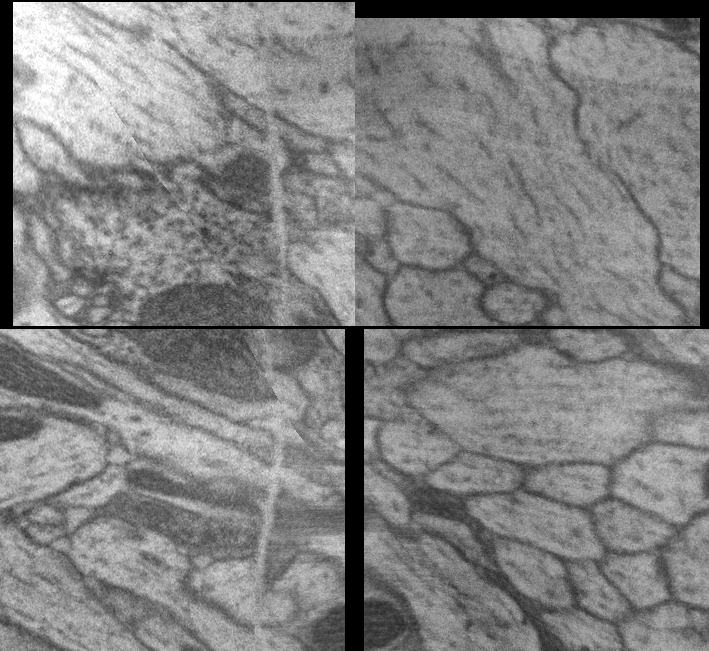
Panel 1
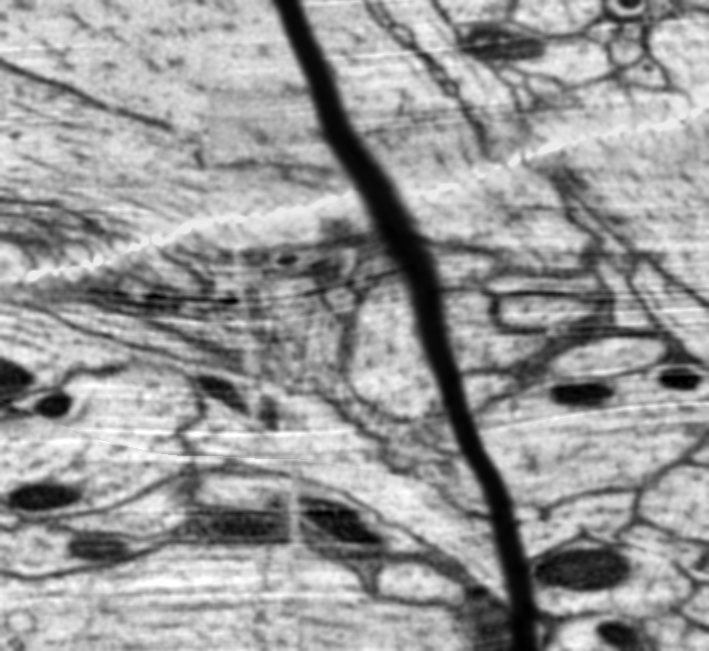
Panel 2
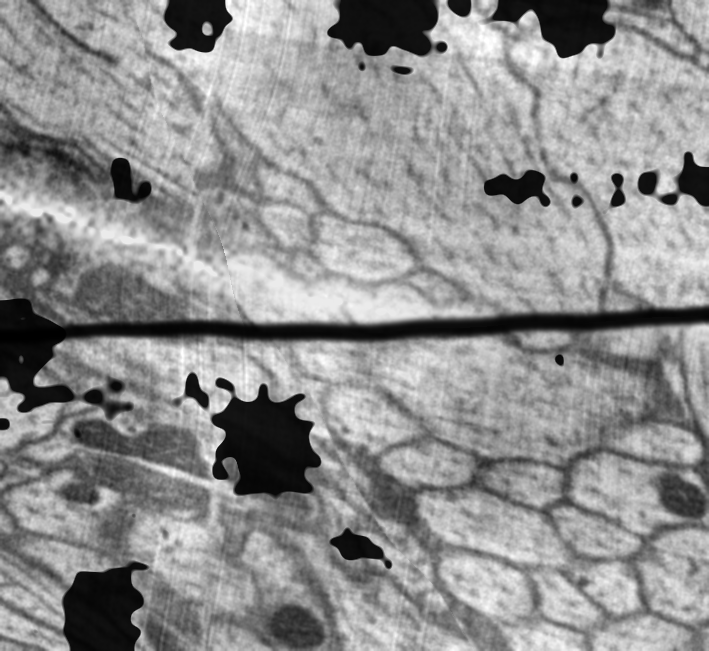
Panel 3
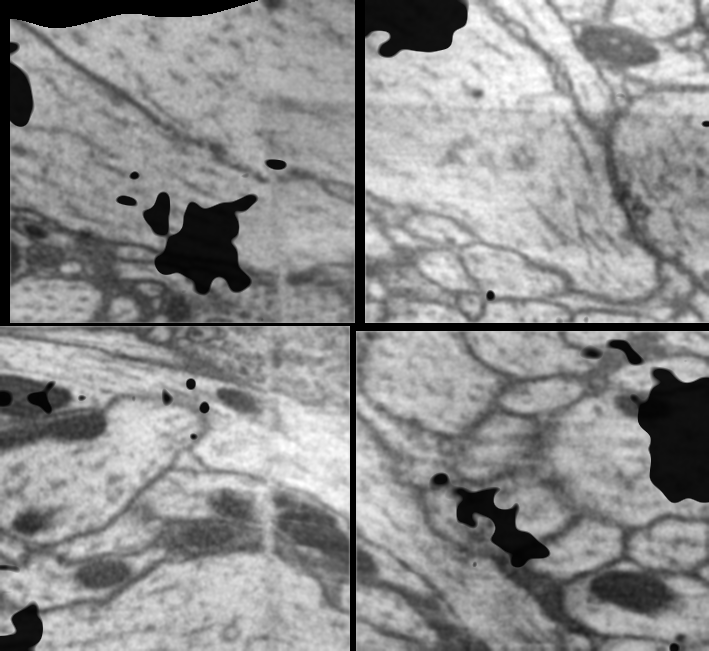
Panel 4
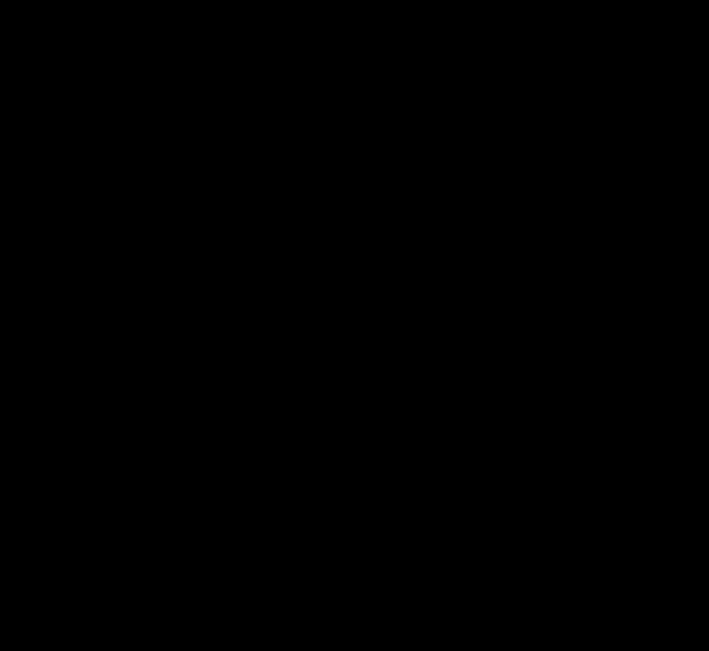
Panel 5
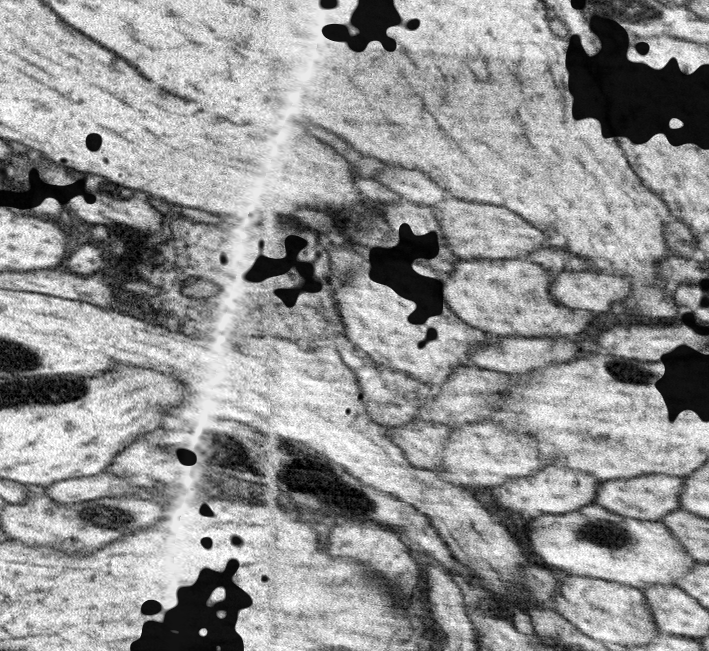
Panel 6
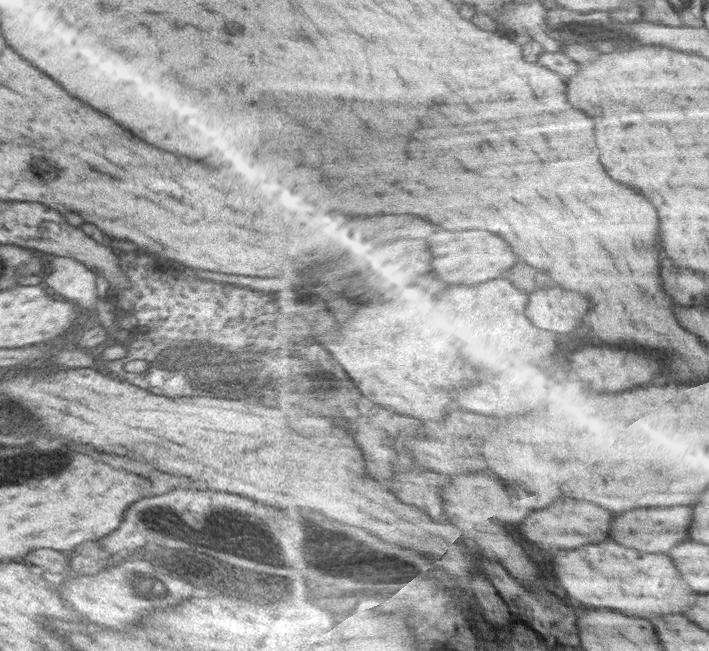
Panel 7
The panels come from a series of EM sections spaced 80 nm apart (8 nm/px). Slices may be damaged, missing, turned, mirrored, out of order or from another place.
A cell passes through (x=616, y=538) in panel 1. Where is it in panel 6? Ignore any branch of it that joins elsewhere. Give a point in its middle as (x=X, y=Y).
(x=703, y=539)

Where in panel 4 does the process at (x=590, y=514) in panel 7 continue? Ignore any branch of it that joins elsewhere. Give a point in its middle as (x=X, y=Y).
(x=589, y=546)

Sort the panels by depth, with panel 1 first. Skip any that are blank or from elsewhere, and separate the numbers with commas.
1, 3, 7, 6, 4, 2

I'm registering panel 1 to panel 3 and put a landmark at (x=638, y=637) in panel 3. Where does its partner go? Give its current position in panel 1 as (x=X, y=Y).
(x=677, y=629)

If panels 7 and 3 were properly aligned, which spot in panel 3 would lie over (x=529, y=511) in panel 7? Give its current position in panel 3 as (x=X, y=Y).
(x=404, y=449)

